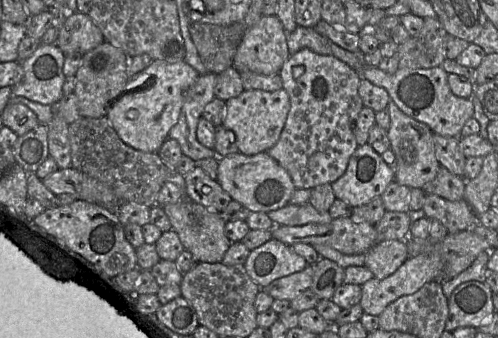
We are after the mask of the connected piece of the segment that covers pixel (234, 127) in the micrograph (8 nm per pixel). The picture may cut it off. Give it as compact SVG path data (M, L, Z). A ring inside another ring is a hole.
M285 89L276 91L244 90L239 96L226 101L222 126L235 134L240 153L255 155L266 152L279 140L290 106L289 95Z

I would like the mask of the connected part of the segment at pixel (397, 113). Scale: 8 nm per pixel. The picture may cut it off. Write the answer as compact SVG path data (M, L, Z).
M391 99L387 109L390 114L390 127L387 133L391 144L391 150L396 159L394 181L410 189L422 189L436 177L441 167L436 158L433 141L434 133L426 124L406 115Z

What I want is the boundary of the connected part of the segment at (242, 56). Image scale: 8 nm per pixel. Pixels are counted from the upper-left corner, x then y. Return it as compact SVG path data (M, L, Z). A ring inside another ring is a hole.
M263 15L244 35L232 66L238 72L278 74L290 56L287 33L276 15Z

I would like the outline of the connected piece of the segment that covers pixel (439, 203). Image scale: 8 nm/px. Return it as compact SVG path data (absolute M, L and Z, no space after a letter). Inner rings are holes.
M426 195L423 212L428 219L439 221L448 234L470 229L478 223L478 217L464 199L449 201L437 195Z

